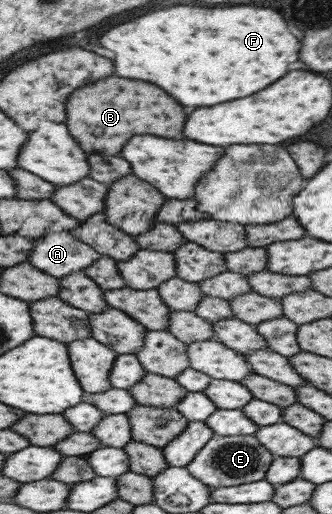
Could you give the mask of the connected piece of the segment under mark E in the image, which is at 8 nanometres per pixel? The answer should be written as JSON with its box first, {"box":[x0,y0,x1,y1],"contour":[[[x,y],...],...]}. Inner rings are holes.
{"box":[185,435,274,488],"contour":[[[251,435],[215,436],[199,449],[195,457],[186,465],[185,469],[196,480],[210,488],[229,485],[241,485],[251,481],[261,481],[265,477],[268,465],[274,455],[268,452]]]}

